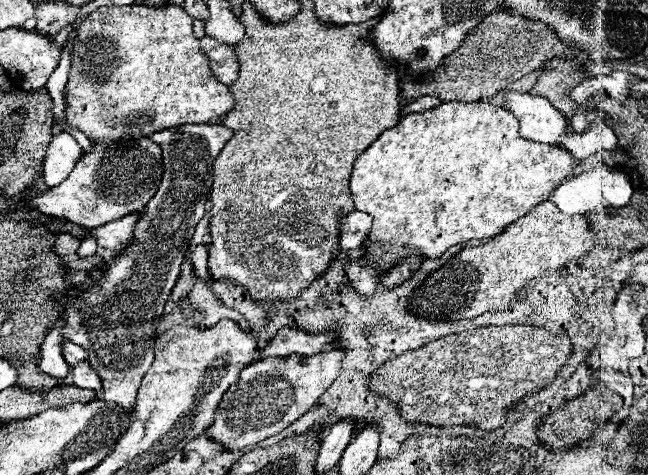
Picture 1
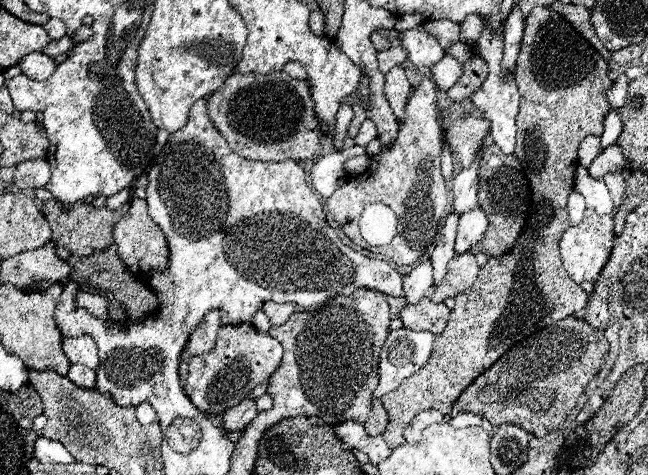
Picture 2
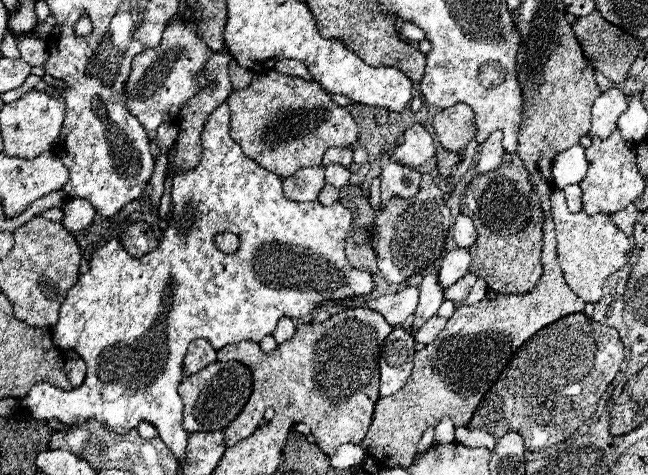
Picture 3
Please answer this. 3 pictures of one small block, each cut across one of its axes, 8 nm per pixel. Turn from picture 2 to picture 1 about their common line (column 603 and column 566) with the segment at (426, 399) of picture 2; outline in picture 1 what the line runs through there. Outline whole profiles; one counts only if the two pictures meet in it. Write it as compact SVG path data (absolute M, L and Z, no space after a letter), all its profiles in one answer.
M562 58L548 60L538 72L540 72L538 80L532 86L530 94L548 98L552 106L566 118L566 132L574 132L572 116L578 104L570 98L570 90L588 80L590 74L582 70L578 60L562 60Z

